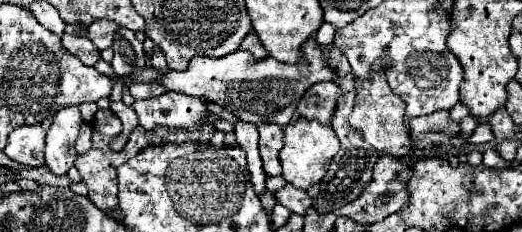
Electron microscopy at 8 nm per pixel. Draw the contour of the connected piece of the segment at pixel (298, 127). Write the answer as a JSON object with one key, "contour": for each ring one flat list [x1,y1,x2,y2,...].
{"contour":[[299,119,293,125,285,127,285,143,283,149,279,151,279,161,283,167,283,177,287,183,291,183,297,189,309,189,311,185,319,183,323,175,329,169,331,159,339,151,339,139,331,125,321,125,319,121,309,121,309,119]]}

